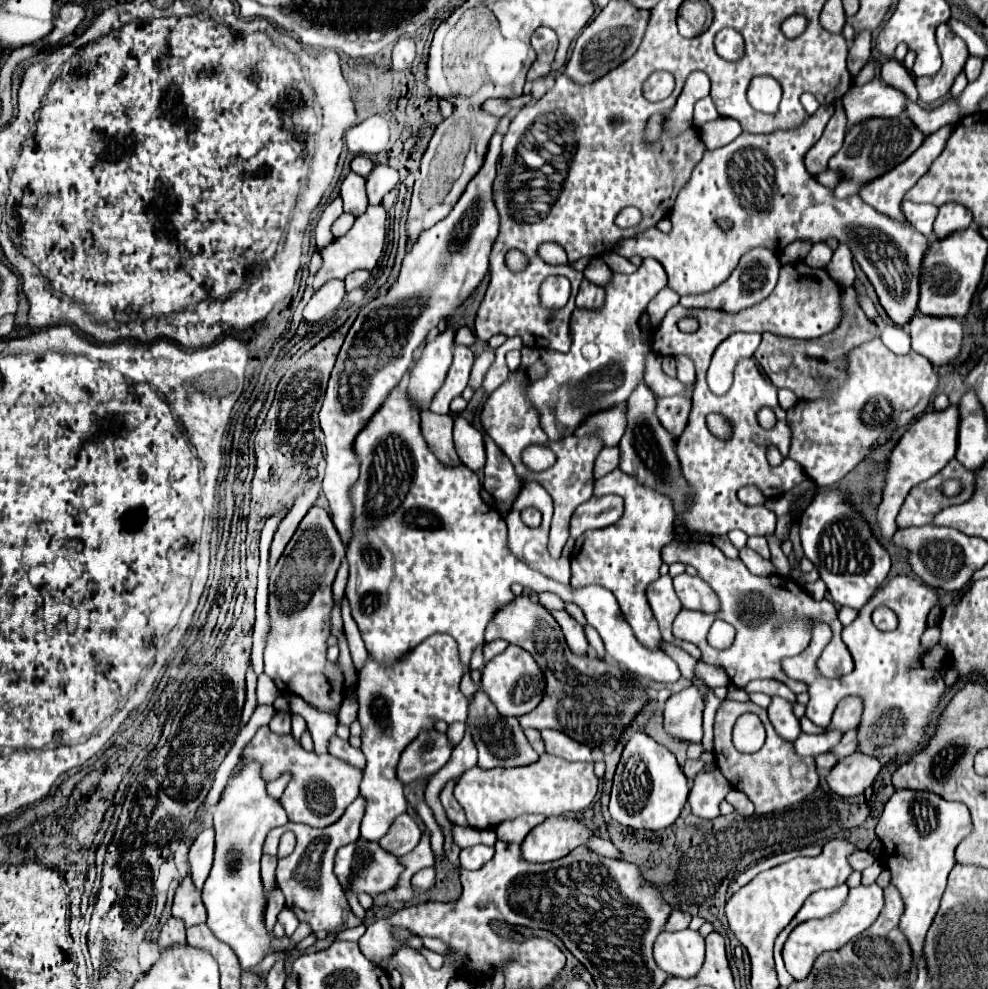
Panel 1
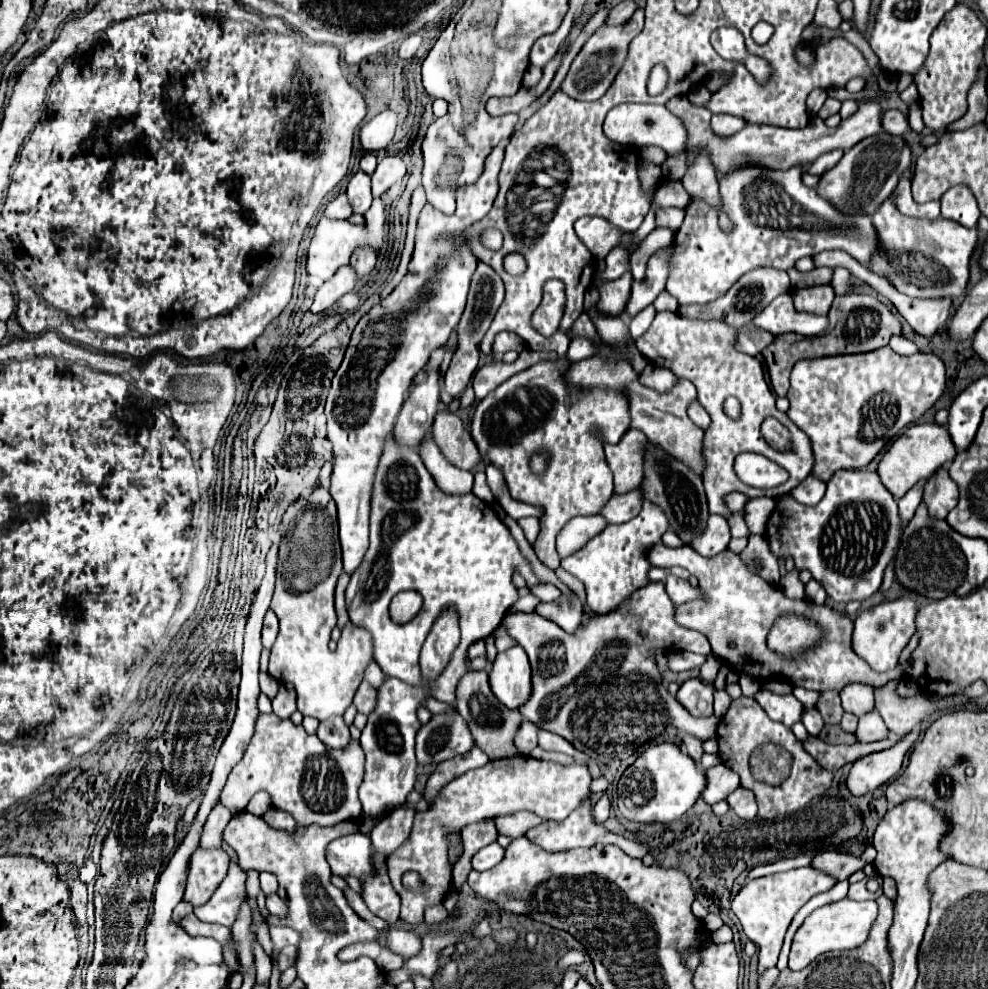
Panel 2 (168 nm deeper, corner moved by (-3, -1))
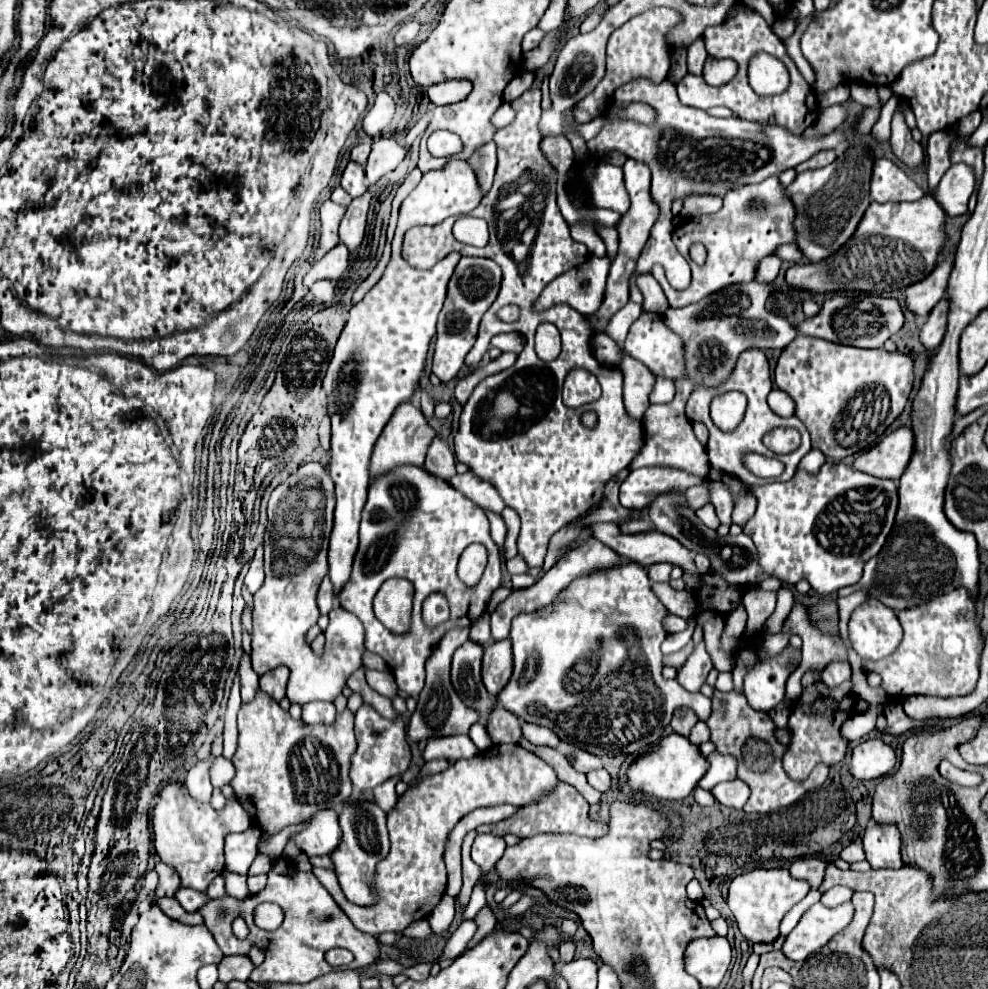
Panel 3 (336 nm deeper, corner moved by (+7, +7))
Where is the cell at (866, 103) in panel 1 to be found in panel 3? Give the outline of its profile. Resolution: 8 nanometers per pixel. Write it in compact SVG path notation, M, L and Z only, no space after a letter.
M667 78L661 84L633 80L625 86L619 86L611 98L611 106L625 106L627 102L647 102L657 110L657 124L653 126L637 126L633 122L613 120L611 124L597 134L597 138L589 140L587 146L591 154L603 156L607 152L619 150L625 156L641 158L651 168L651 192L653 200L663 208L661 218L651 230L649 242L645 244L639 260L637 272L647 274L655 264L665 268L667 280L673 288L683 290L691 282L691 270L687 260L677 252L671 232L671 202L677 198L685 198L687 194L717 194L725 196L733 186L743 186L749 182L761 182L773 174L781 174L787 168L795 168L819 150L837 148L841 142L847 142L845 128L835 128L829 134L819 136L803 136L793 134L783 126L775 124L775 118L769 118L765 124L749 122L737 116L731 118L713 118L705 110L691 108L681 104L677 96L675 84Z

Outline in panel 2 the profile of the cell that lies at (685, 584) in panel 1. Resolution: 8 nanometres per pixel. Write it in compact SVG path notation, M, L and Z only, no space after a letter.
M667 574L665 578L665 590L669 594L669 598L673 600L673 604L685 604L685 602L691 602L695 598L699 598L699 588L693 588L687 580L681 580L673 574Z

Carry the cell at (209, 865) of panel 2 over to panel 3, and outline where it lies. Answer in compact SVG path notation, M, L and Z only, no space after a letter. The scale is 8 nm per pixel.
M175 782L163 786L157 796L157 804L153 810L153 832L155 832L155 850L161 860L175 868L181 878L181 886L193 890L207 890L211 880L219 876L225 868L223 856L223 840L225 834L243 832L251 826L249 812L237 802L227 800L221 812L215 812L209 804L199 804L189 798L187 790Z

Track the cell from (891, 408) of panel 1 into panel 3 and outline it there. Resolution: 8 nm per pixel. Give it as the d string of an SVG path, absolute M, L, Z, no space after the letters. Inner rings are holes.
M797 336L779 356L775 368L775 384L779 390L787 392L795 402L795 416L807 426L811 434L813 448L821 450L827 458L843 460L845 456L857 454L859 450L867 450L867 444L875 444L875 438L881 438L885 428L903 412L907 398L913 390L913 358L899 350L887 352L885 348L865 350L855 346L843 346L825 342L821 338ZM865 388L865 400L869 400L867 392L877 390L877 408L881 408L881 394L889 396L889 410L883 420L873 424L875 408L865 406L865 432L861 432L861 442L855 446L841 446L837 442L837 422L843 416L843 410L857 394L857 390Z

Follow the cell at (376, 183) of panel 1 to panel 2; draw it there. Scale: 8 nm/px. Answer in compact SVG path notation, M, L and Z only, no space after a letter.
M385 156L377 170L373 172L373 196L379 198L385 190L389 190L395 182L403 180L407 168L405 168L405 162L399 158L399 156Z

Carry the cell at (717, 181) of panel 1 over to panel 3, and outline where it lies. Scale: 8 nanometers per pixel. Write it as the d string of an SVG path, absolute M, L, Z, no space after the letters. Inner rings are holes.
M771 176L759 184L747 184L737 186L729 190L723 196L723 208L715 214L703 214L693 218L683 218L675 230L673 230L673 242L681 256L689 262L693 278L689 288L675 290L667 278L661 266L653 268L655 280L661 284L669 306L681 308L687 304L695 304L697 300L705 298L711 292L717 292L733 282L749 282L755 278L757 264L765 258L775 254L775 250L783 244L795 242L795 230L793 230L793 216L795 216L795 204L787 196L785 188L781 186L777 176ZM691 244L703 244L707 248L707 262L703 266L695 264L689 256Z

